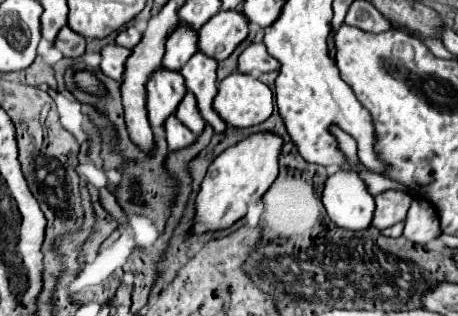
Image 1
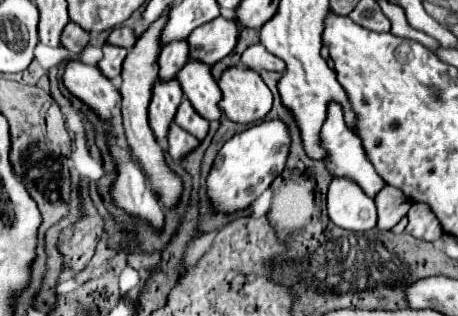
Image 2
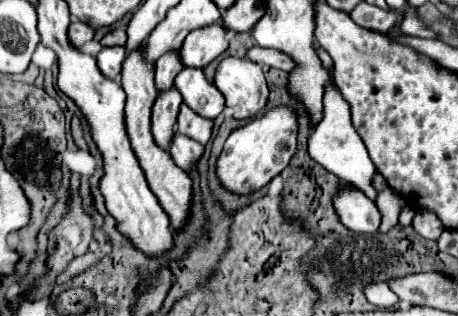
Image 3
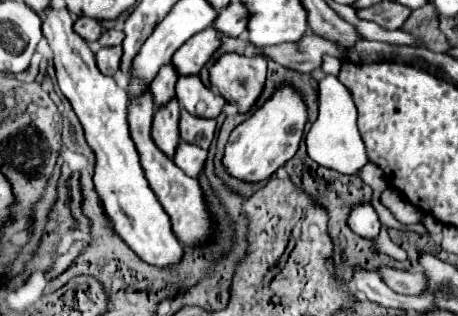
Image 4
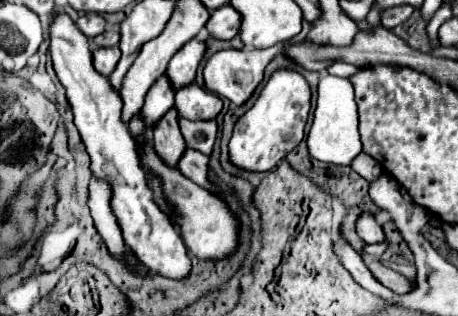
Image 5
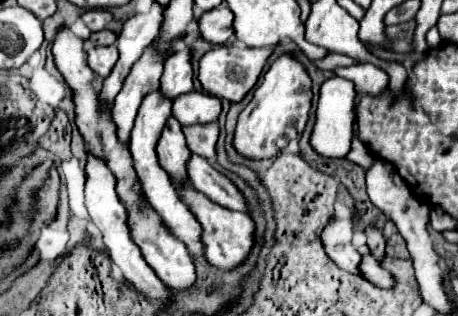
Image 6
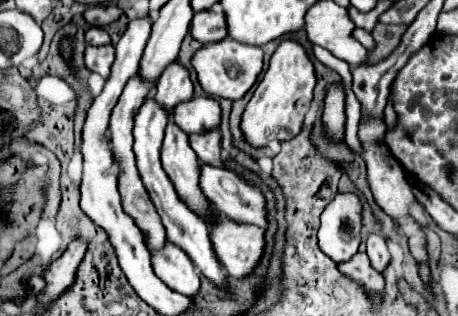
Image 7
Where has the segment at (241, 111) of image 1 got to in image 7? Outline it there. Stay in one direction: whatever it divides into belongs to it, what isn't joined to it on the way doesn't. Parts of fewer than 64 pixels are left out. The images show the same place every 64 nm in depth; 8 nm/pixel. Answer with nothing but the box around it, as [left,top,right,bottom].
[192,40,264,100]

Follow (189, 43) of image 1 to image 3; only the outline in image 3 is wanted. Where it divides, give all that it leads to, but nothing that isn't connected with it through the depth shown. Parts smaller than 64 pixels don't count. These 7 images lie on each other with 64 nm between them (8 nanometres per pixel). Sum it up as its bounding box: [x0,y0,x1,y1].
[156,52,184,90]

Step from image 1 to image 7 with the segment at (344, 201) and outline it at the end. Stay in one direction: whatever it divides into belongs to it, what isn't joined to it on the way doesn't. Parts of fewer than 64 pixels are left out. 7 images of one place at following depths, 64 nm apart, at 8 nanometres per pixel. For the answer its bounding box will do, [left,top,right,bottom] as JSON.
[366,234,390,272]

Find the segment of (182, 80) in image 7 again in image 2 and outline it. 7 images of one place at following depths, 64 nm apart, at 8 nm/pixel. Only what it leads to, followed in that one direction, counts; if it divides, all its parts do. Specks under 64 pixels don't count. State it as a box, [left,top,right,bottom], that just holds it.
[188,16,242,66]

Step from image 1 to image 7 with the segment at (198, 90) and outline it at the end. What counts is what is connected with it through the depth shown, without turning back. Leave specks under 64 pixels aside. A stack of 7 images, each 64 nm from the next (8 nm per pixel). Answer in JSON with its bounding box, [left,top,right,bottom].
[172,96,220,134]

